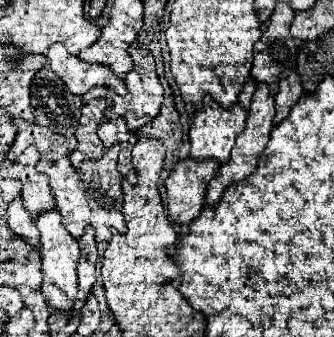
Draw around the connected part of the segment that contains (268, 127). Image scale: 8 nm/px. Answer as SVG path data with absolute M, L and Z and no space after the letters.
M258 85L256 93L252 97L252 105L248 111L248 119L246 119L246 127L244 131L236 137L236 145L232 149L230 161L224 163L218 171L218 175L208 183L208 191L206 191L206 207L216 205L222 199L222 191L226 191L230 185L236 185L240 181L244 181L246 177L250 177L256 169L258 169L258 159L266 149L266 143L270 139L270 131L272 131L272 119L274 119L274 97L268 93L266 85Z

